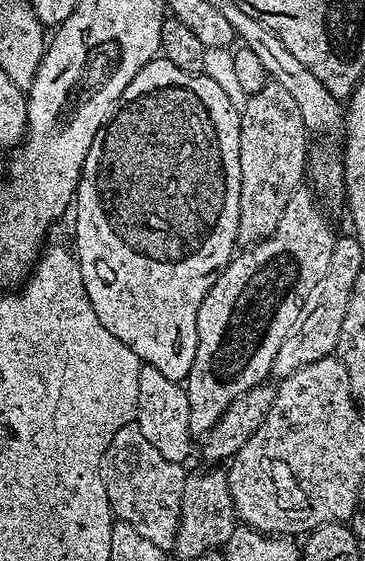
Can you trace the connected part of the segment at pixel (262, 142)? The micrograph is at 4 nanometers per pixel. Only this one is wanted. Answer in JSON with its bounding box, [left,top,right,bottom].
[237,80,309,248]

